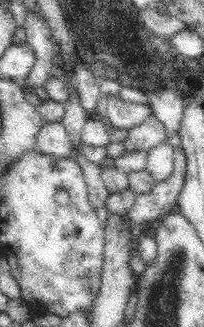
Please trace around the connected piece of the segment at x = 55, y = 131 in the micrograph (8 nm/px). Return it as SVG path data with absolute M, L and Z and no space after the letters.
M44 122L35 137L34 148L55 157L72 157L71 139L62 122Z

